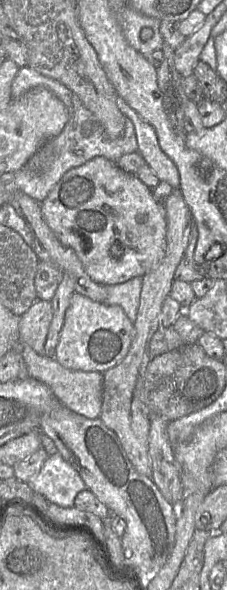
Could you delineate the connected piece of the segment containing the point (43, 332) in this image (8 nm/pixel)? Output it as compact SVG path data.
M36 300L19 319L19 343L44 356L44 347L53 319L51 301Z

